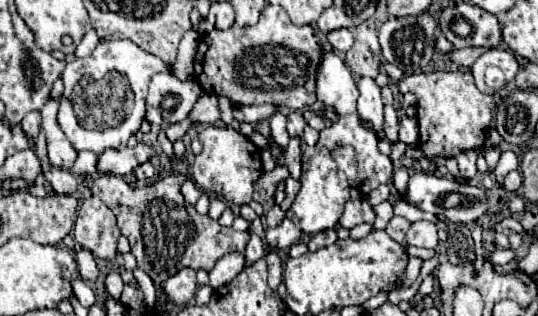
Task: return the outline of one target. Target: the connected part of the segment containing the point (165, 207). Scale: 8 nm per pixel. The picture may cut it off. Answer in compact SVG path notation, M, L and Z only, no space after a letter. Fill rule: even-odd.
M101 174L93 180L91 186L91 192L99 196L117 216L119 230L123 236L127 236L139 268L145 270L145 274L151 276L155 284L163 284L181 268L209 272L215 266L217 258L235 250L245 252L245 244L249 242L245 232L225 228L217 220L201 216L189 202L185 202L181 194L181 184L185 180L187 174L171 174L151 186L139 188L127 184L123 176Z

